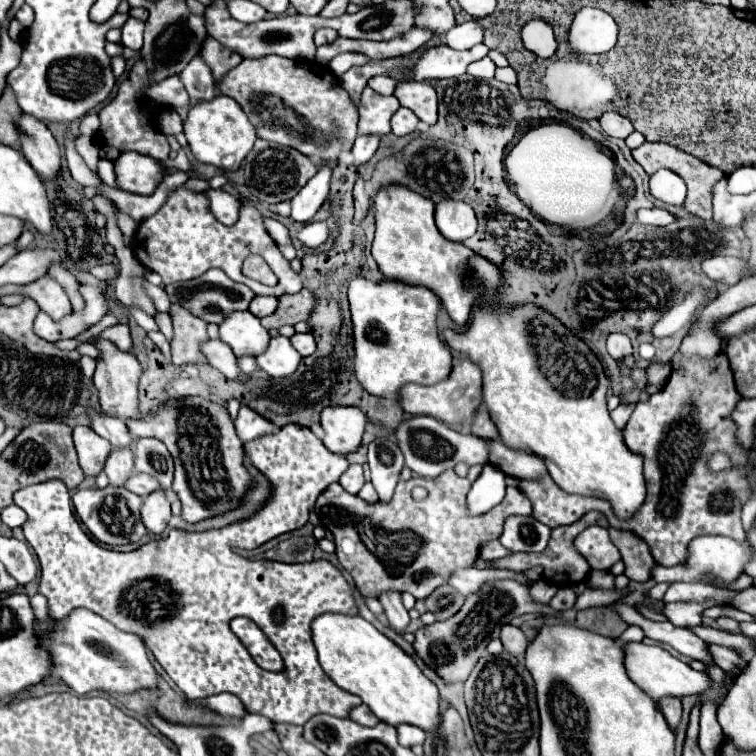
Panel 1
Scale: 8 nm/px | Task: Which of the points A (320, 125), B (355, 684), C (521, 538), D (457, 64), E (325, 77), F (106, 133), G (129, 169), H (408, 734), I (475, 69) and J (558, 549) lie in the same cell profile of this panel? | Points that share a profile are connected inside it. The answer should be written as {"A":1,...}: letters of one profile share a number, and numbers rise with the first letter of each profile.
{"A":1,"B":2,"C":3,"D":4,"E":1,"F":5,"G":6,"H":7,"I":8,"J":9}

